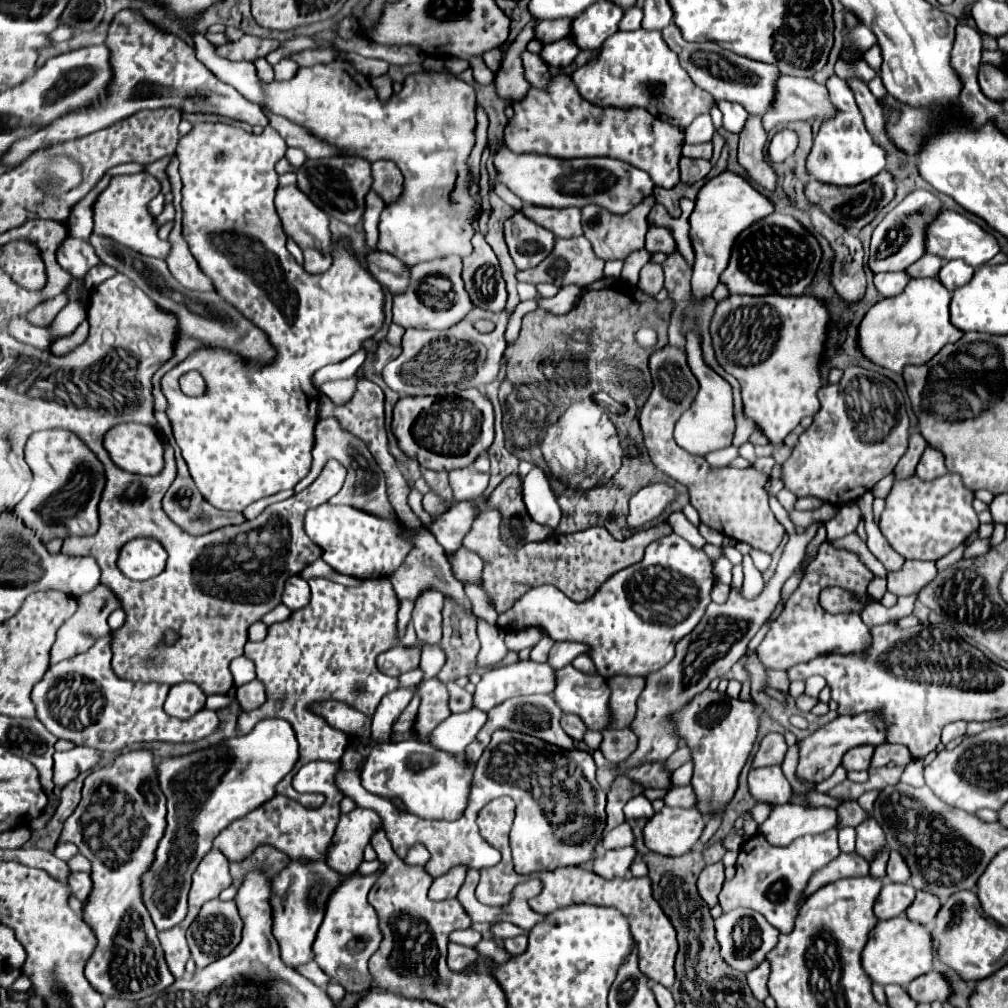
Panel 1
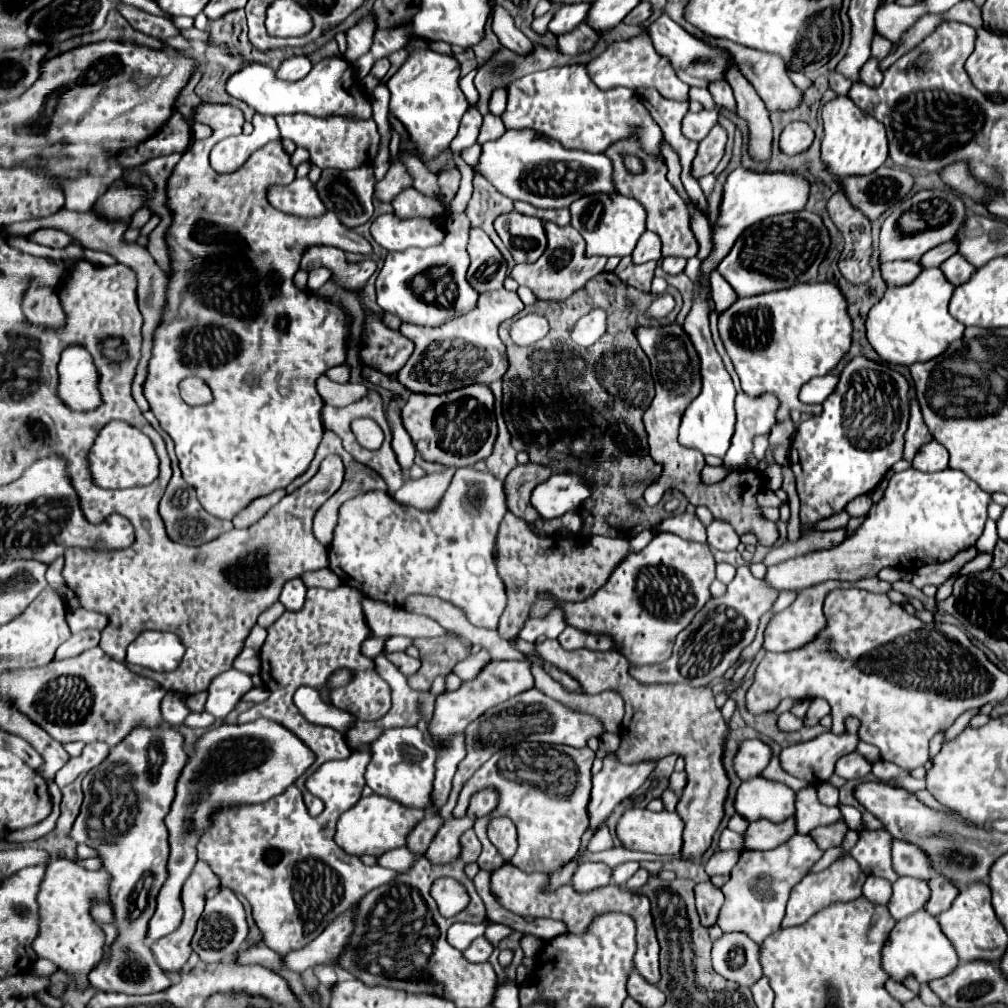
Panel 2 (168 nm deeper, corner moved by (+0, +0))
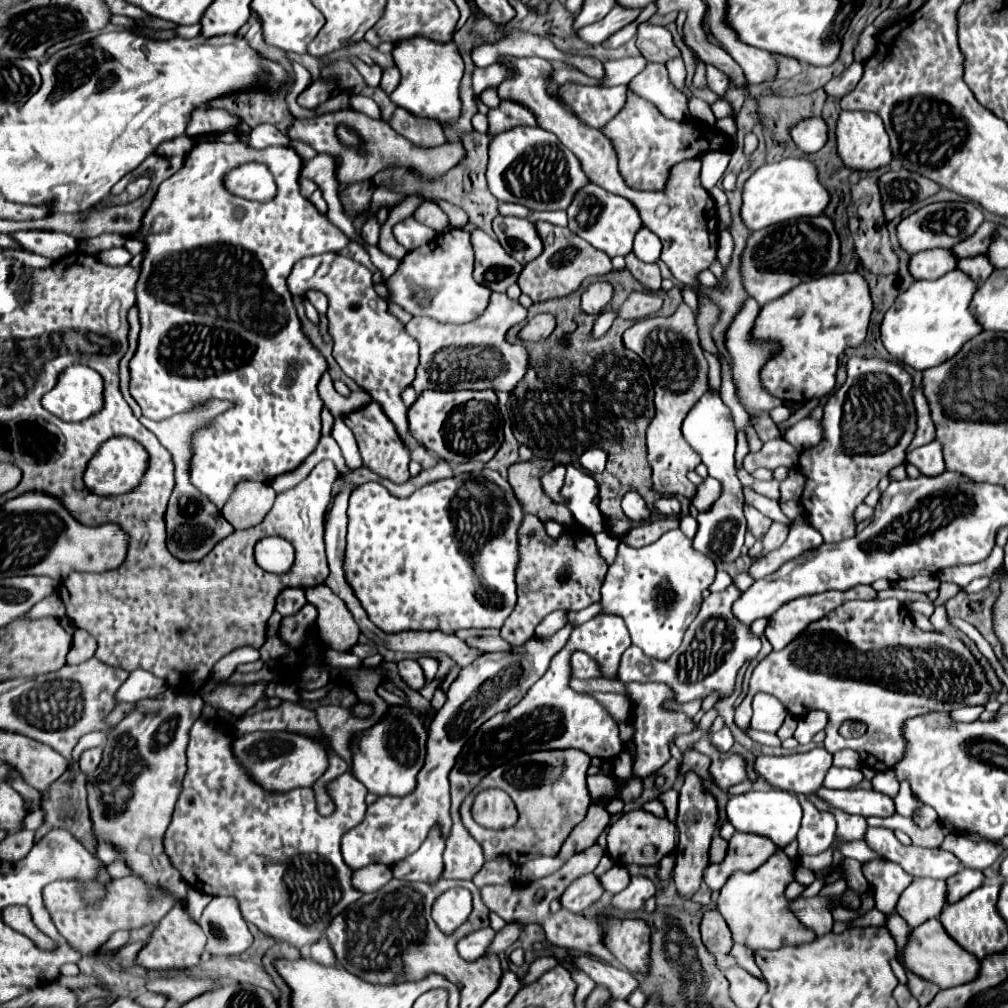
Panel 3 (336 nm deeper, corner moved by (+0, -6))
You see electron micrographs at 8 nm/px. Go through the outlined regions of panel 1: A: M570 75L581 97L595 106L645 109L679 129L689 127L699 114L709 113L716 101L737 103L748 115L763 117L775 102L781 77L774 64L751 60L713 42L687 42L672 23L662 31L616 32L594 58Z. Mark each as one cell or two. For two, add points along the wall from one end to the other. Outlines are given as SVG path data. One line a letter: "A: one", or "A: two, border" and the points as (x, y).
A: two, border (661, 31), (662, 39), (676, 54), (678, 62), (689, 77), (716, 100)

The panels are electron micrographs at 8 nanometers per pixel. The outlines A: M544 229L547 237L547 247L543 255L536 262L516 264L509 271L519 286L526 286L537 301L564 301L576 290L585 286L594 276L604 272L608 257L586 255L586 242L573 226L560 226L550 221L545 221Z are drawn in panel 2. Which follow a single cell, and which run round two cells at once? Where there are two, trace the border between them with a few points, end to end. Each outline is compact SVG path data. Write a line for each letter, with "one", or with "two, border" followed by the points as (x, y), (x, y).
A: one

